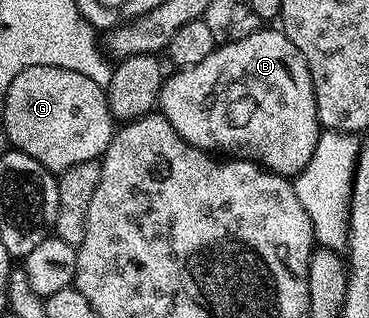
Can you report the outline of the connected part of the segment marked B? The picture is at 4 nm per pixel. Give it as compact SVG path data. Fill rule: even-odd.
M271 26L260 28L263 28L260 32L251 32L248 36L241 37L240 40L235 38L230 42L220 43L211 51L209 58L205 58L202 62L197 62L197 66L172 71L172 76L170 73L164 79L163 90L159 93L159 104L161 105L162 115L166 116L173 126L173 130L177 130L177 134L181 134L181 138L185 138L185 142L189 142L194 148L202 148L208 154L222 154L227 158L250 160L269 172L278 172L280 176L295 178L313 158L314 148L318 144L321 133L321 125L317 118L315 95L313 94L313 82L311 81L305 58L297 50L297 46L293 46L293 42L289 42L287 35L281 30L275 29L274 32L271 29L274 27Z

